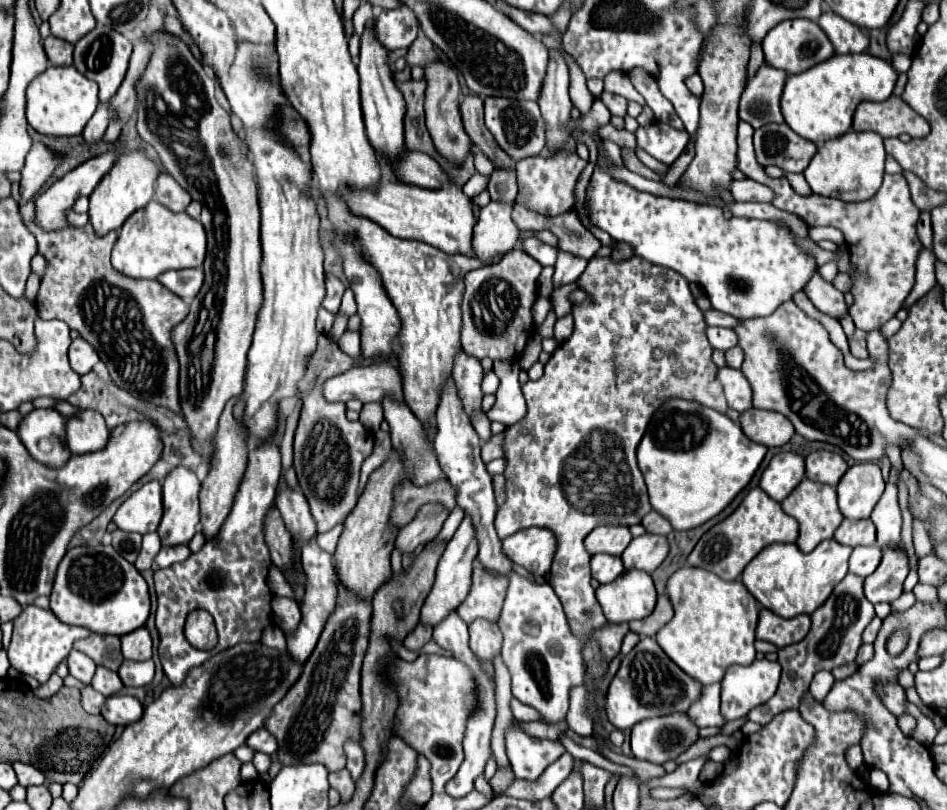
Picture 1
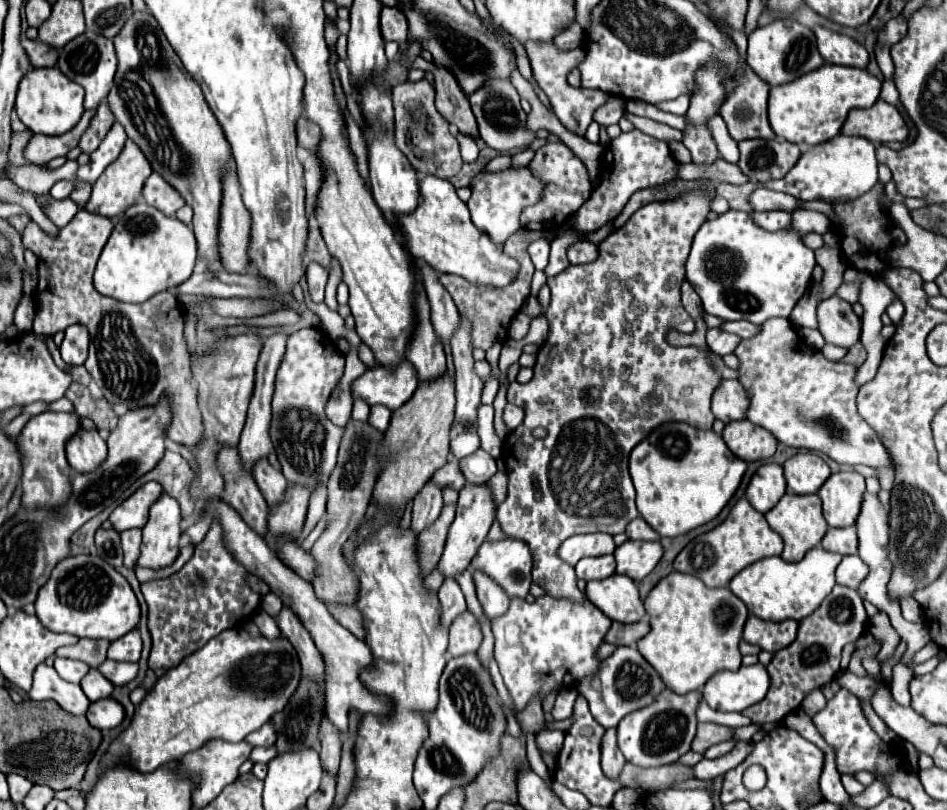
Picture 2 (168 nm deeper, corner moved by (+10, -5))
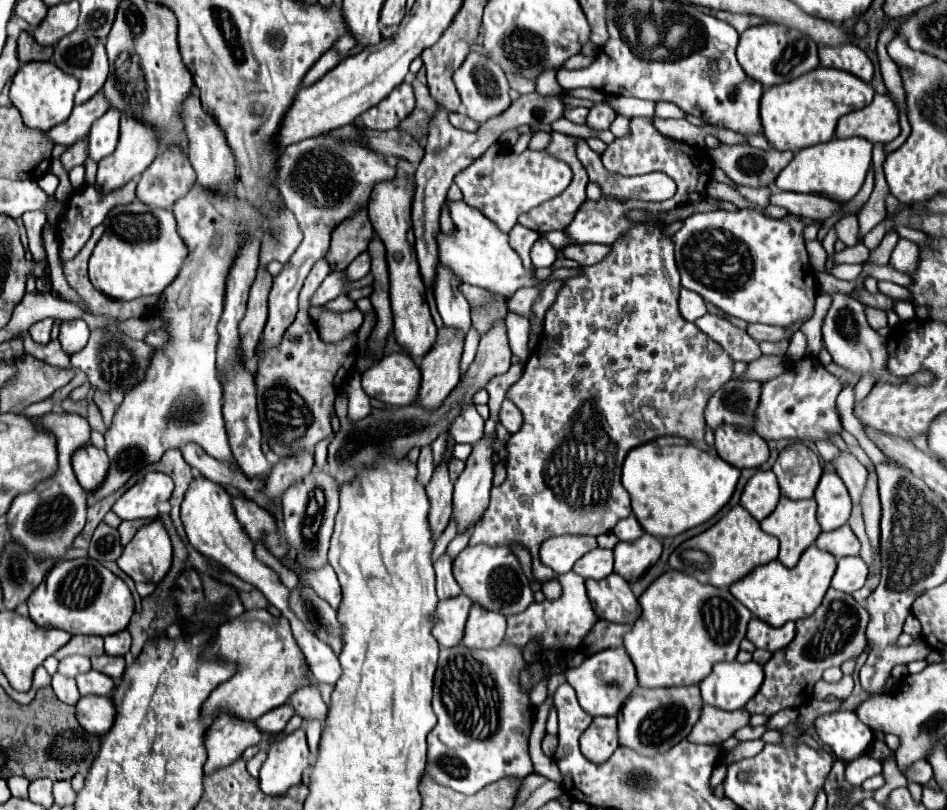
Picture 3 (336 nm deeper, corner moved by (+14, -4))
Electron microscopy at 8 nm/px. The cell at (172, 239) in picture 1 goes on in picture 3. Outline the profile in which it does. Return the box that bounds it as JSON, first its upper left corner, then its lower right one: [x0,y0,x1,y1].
[90,201,186,301]

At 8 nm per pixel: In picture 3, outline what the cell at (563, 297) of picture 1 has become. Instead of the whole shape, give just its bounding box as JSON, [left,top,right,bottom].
[506,313,530,363]

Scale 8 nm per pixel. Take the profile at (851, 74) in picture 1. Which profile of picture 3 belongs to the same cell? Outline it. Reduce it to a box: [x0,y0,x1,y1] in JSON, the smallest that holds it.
[760,67,874,151]

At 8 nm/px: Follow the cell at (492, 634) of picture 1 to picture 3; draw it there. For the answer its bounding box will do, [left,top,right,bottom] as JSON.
[432,595,472,647]

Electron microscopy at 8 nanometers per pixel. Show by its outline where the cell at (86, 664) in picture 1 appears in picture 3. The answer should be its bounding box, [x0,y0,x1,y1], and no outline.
[58,655,90,677]

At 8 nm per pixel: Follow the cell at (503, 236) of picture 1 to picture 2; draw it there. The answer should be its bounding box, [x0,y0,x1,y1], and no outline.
[466,166,544,244]

